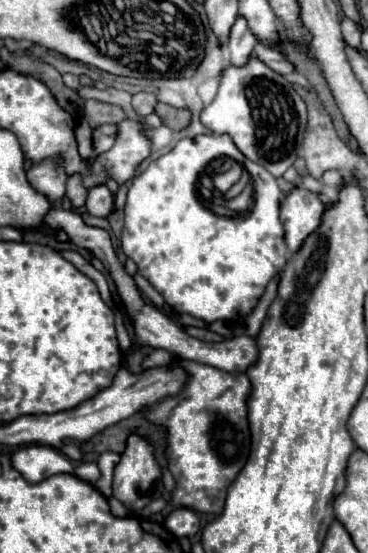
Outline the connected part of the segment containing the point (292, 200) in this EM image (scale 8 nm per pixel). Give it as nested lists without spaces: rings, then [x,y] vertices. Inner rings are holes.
[[[305,188],[291,190],[281,204],[281,222],[285,226],[285,242],[291,254],[301,248],[301,242],[317,230],[325,204],[313,192]]]

